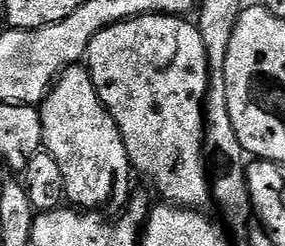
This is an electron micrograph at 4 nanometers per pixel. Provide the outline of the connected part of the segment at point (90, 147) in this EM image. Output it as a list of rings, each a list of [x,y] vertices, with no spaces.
[[[81,64],[67,66],[49,89],[39,109],[41,140],[44,149],[63,172],[66,199],[85,212],[101,212],[106,209],[104,206],[109,205],[124,207],[131,197],[127,148],[88,69]]]

